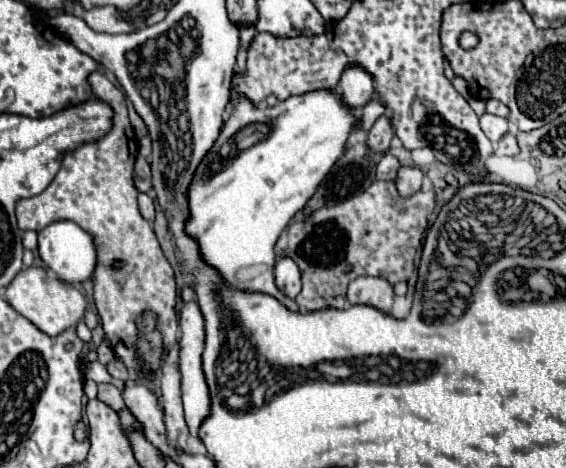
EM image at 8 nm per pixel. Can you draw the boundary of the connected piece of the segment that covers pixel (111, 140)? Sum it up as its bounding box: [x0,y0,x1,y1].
[16,71,178,353]

